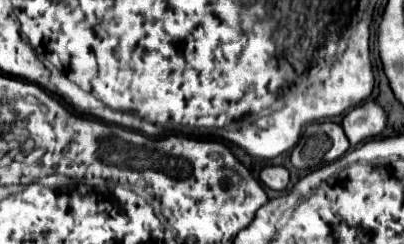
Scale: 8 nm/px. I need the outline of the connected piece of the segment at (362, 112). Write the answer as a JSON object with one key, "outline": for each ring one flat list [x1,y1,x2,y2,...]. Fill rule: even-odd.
{"outline":[[367,100,365,104,353,108,343,118,343,130,345,130,345,136,349,138,351,146,357,146,359,142,363,142,367,138,379,136,385,130,385,124,387,124,387,114,373,100]]}

